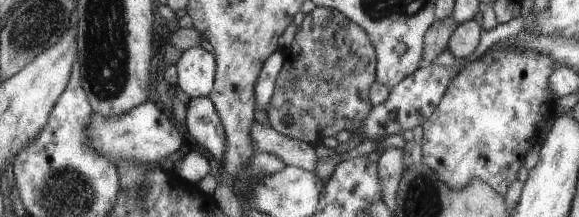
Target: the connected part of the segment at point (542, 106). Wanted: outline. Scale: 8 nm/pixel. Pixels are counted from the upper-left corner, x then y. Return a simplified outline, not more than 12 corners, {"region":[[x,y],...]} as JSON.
{"region":[[495,42],[451,78],[421,125],[447,190],[504,196],[554,65]]}

